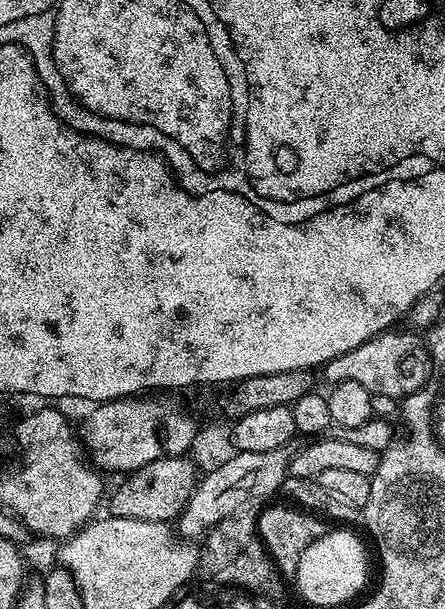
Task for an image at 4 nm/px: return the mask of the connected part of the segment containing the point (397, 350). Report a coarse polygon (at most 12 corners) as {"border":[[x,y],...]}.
{"border":[[380,333],[327,362],[326,386],[404,399],[426,384],[412,339]]}

